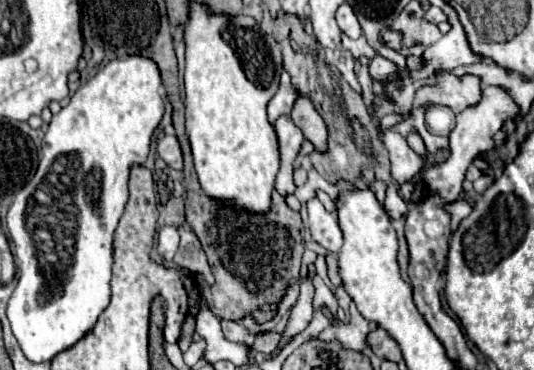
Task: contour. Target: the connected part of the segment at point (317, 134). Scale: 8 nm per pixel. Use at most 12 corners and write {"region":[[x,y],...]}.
{"region":[[297,94],[291,120],[321,152],[327,128],[309,96]]}

